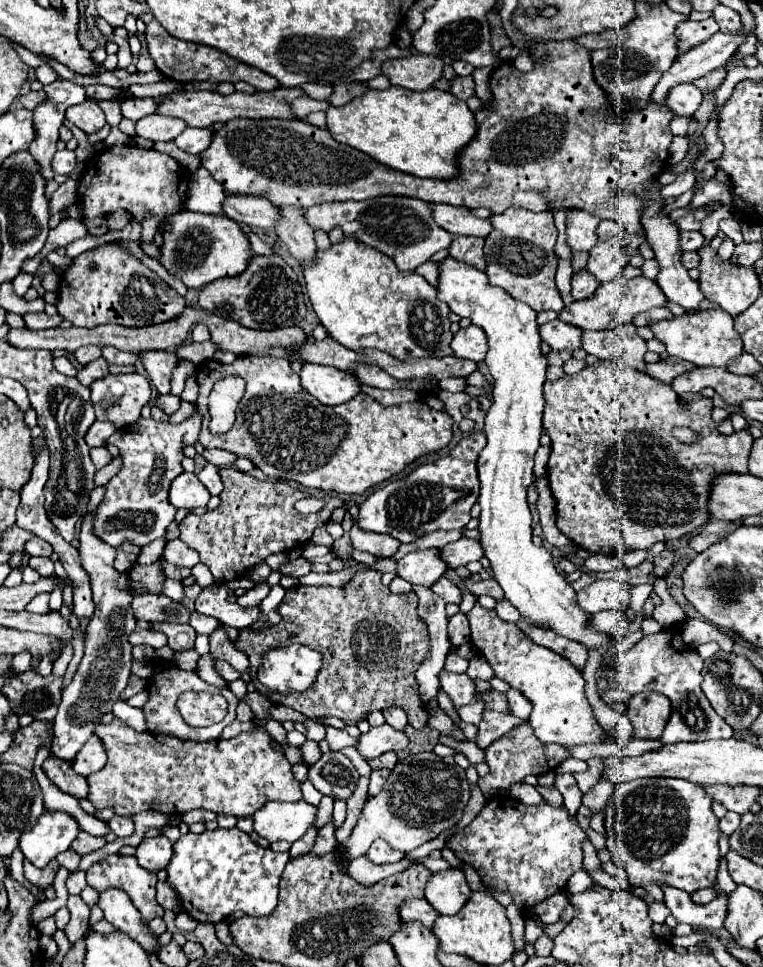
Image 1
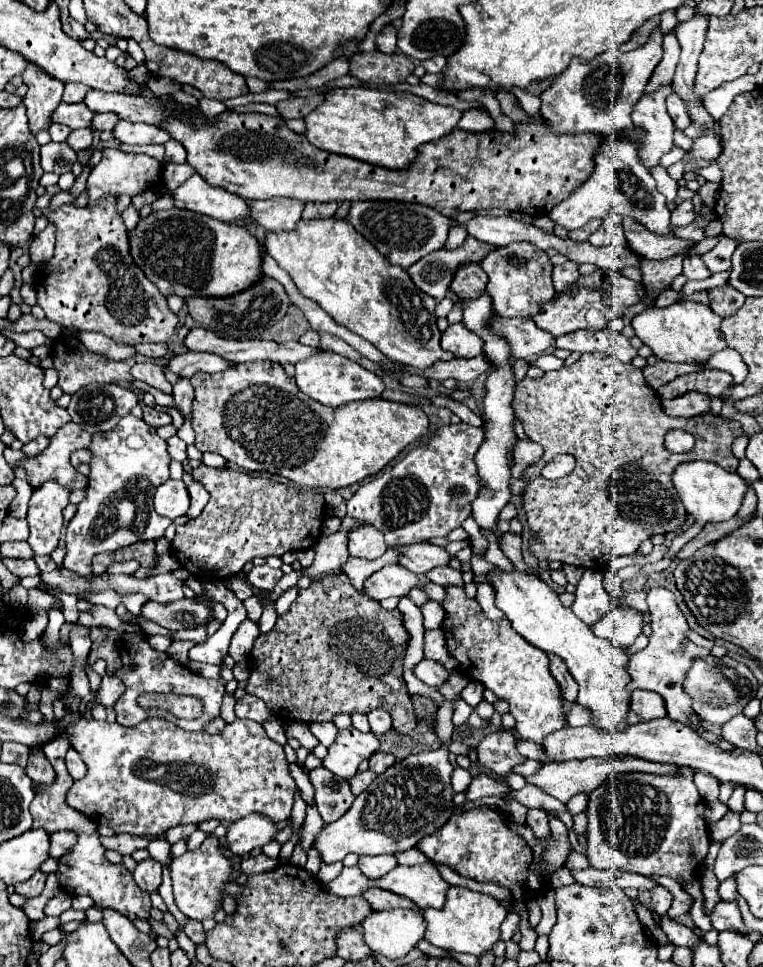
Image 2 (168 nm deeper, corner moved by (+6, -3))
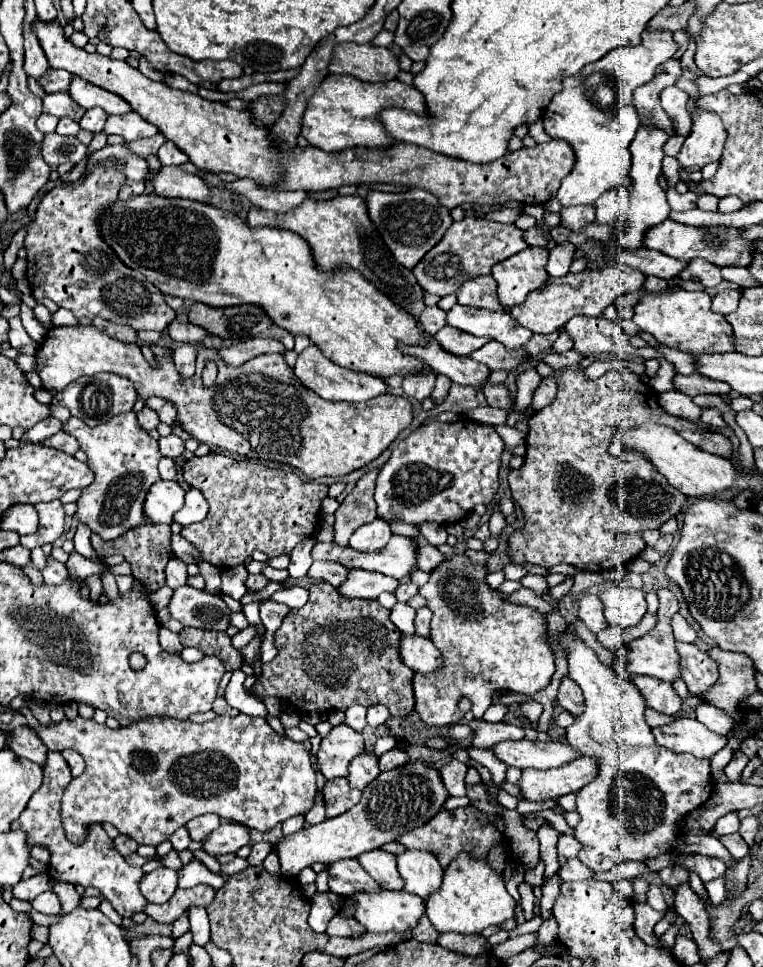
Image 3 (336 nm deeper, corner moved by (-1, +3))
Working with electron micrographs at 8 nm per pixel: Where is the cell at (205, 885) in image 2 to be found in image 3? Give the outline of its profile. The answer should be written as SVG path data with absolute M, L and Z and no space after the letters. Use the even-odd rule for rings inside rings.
M192 910L190 912L190 932L194 934L194 942L200 946L206 946L210 940L210 924L204 918L202 910Z

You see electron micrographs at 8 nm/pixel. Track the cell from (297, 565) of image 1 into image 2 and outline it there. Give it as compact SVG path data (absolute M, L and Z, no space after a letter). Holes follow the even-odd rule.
M267 564L265 566L255 566L249 574L247 574L247 580L253 588L261 590L261 592L269 592L273 590L273 586L279 582L279 578L283 576L281 570L275 570L275 568L269 568Z

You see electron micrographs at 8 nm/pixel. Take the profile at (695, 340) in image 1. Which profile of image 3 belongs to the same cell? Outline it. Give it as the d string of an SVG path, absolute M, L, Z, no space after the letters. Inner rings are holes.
M678 290L674 294L644 294L642 300L634 306L634 322L640 330L650 332L660 344L668 348L676 348L690 354L714 354L714 352L732 352L734 336L732 326L726 322L722 314L710 310L712 298L704 292L688 292Z

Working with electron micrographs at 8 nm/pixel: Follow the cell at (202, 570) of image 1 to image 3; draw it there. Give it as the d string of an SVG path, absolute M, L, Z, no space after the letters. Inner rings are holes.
M236 670L232 672L232 680L230 684L226 686L226 700L230 706L238 708L240 712L244 714L250 714L250 716L260 716L260 718L266 718L268 716L268 710L264 706L264 702L252 694L248 694L244 688L242 688L242 682L246 680L246 674L242 670Z

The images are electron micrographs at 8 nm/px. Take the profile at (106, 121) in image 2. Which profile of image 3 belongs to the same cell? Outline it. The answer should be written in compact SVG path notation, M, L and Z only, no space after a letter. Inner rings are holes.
M92 108L80 120L80 128L90 130L90 132L102 132L102 128L106 124L106 118L108 118L108 114L102 108Z

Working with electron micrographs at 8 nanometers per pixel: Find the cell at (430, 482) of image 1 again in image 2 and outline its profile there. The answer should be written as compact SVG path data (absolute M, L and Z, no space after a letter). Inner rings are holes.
M463 422L439 428L405 458L363 484L351 500L347 500L347 514L379 528L387 546L447 536L471 514L471 502L479 496L481 482L473 458L483 440L483 428L473 428Z

